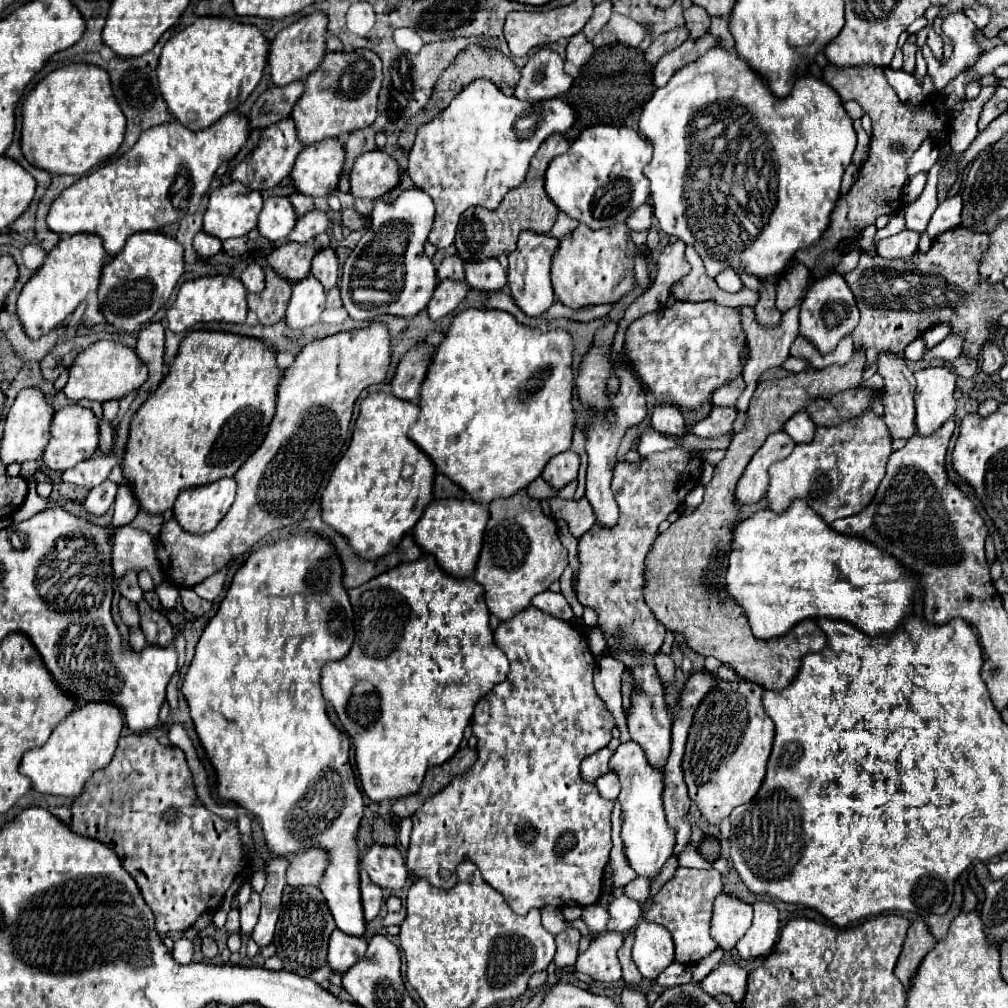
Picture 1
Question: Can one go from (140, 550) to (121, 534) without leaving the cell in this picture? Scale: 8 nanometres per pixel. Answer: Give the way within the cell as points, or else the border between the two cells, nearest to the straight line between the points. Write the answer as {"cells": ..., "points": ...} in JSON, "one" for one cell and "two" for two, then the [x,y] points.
{"cells":"one","points":[[137,541]]}

